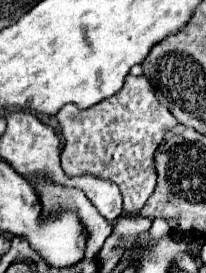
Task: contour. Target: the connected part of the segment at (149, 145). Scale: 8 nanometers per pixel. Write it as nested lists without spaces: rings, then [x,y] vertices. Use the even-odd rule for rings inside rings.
[[[126,76],[120,92],[114,96],[80,110],[76,104],[66,104],[58,114],[58,122],[64,134],[62,170],[68,176],[96,176],[118,184],[124,198],[124,214],[138,214],[146,204],[150,190],[156,186],[154,152],[164,142],[166,130],[172,130],[178,122],[172,112],[152,92],[152,84],[146,76]]]

